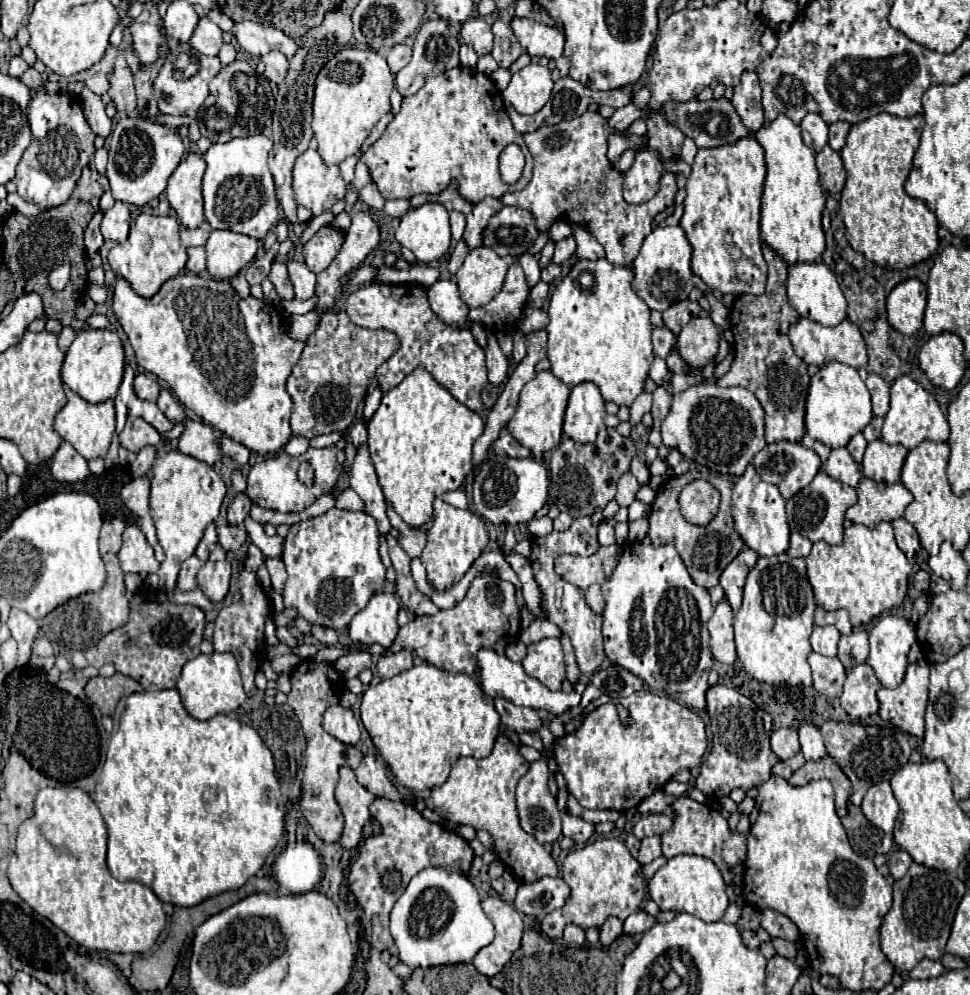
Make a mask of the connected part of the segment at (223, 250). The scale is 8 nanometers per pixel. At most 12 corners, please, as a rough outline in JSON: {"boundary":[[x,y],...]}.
{"boundary":[[211,231],[205,245],[213,279],[233,279],[257,255],[259,241]]}

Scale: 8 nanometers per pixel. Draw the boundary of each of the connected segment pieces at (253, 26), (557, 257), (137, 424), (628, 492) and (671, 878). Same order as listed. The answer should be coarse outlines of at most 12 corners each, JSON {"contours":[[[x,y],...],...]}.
{"contours":[[[241,21],[231,35],[249,55],[291,57],[297,41],[269,23]],[[573,235],[557,241],[553,263],[573,257],[577,243]],[[127,417],[121,447],[137,453],[161,435],[141,417]],[[631,471],[623,473],[617,483],[615,501],[629,507],[641,489]],[[677,855],[649,881],[661,911],[723,919],[729,897],[707,857]]]}

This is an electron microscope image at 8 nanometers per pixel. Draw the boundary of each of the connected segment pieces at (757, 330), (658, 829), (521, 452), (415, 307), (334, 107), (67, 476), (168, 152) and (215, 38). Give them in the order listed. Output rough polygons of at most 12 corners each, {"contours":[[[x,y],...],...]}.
{"contours":[[[767,243],[763,295],[731,307],[735,359],[719,387],[765,409],[767,443],[805,433],[809,373],[789,341],[799,313]],[[643,815],[633,827],[637,839],[663,835],[673,827],[669,815]],[[507,429],[493,443],[501,457],[529,459],[531,451],[521,447]],[[371,283],[351,293],[355,325],[391,331],[377,369],[397,387],[427,369],[459,403],[483,411],[485,353],[443,323],[425,287]],[[369,49],[319,71],[313,131],[337,165],[391,111],[393,73]],[[63,441],[51,475],[77,483],[91,475],[87,461]],[[119,119],[107,179],[117,201],[165,191],[185,147],[177,129]],[[201,17],[191,47],[201,55],[217,57],[223,31]]]}

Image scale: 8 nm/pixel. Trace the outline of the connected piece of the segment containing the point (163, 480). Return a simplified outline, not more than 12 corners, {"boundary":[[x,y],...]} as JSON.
{"boundary":[[181,451],[155,457],[149,513],[173,591],[225,483]]}

